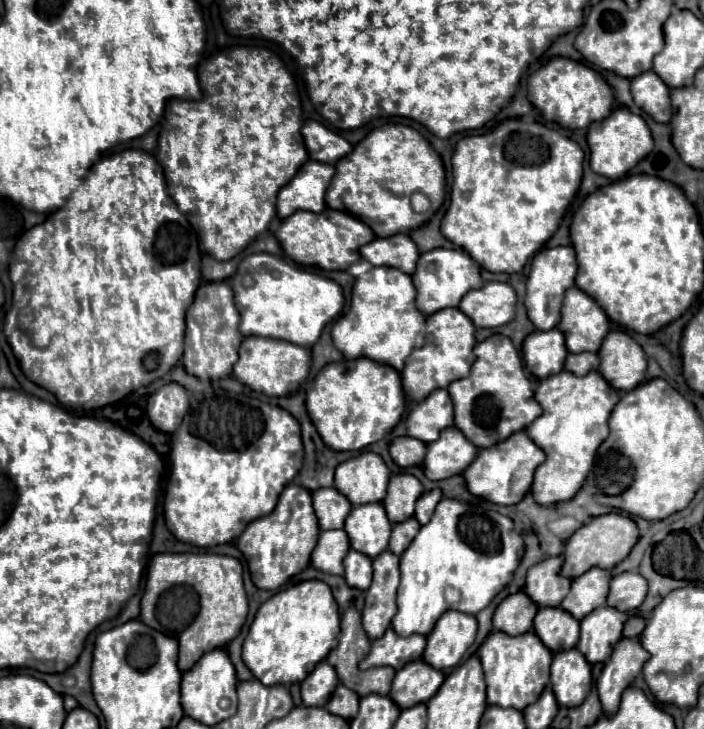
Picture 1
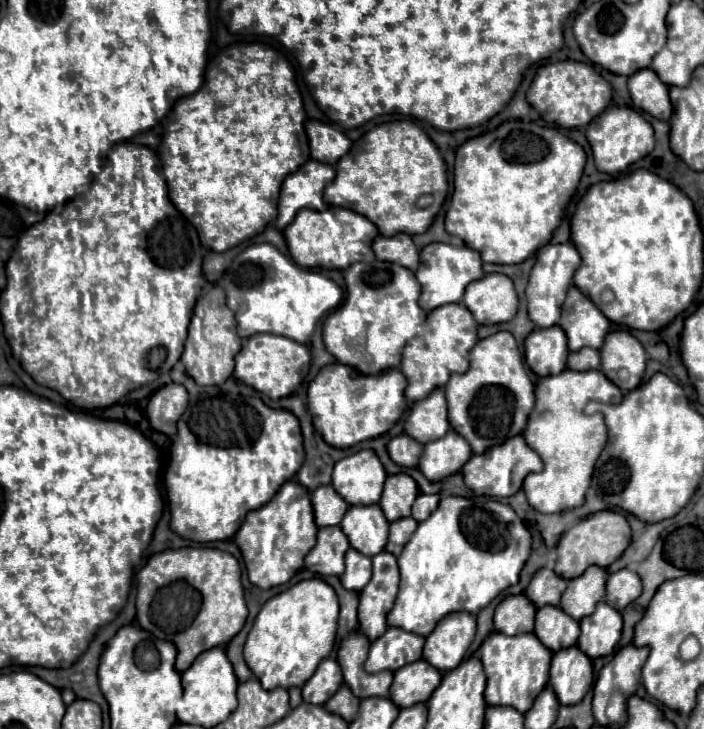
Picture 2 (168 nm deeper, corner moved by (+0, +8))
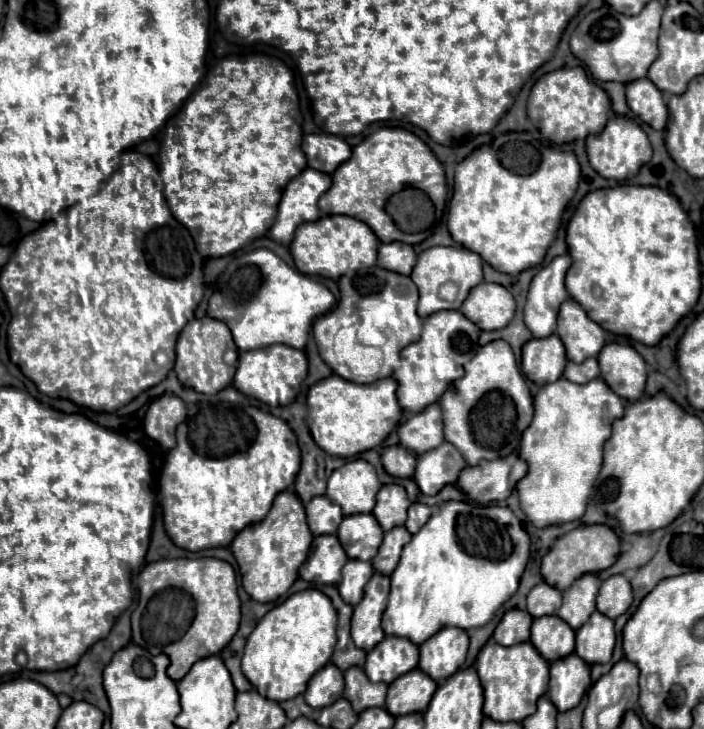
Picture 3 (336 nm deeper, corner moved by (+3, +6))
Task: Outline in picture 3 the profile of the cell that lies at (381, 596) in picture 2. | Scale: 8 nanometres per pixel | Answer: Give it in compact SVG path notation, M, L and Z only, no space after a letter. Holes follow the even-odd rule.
M375 571L375 575L365 585L365 595L361 603L355 605L351 619L351 637L357 647L371 651L383 637L381 617L387 607L389 597L389 577Z

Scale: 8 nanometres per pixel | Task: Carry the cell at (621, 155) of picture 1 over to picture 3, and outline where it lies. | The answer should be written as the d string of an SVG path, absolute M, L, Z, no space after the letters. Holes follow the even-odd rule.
M615 115L607 121L605 129L597 135L587 137L587 155L591 167L605 179L623 181L639 171L641 165L645 165L651 159L651 143L645 135L645 131L629 117Z

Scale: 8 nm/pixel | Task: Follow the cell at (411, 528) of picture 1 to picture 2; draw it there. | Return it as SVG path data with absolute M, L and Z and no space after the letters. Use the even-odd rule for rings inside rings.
M404 517L400 521L390 523L390 539L386 543L386 551L398 557L402 553L404 545L408 543L408 539L412 537L412 533L416 531L416 527L418 527L418 523L412 517Z

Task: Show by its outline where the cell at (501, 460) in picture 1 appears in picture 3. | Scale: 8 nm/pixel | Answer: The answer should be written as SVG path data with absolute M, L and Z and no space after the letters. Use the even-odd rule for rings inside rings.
M517 453L505 455L505 459L481 461L477 467L465 467L459 475L459 489L477 503L503 501L511 495L515 481L527 473L527 465Z

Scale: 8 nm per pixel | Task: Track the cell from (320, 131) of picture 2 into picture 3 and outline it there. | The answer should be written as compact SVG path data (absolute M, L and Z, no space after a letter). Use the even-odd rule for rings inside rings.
M329 133L305 135L301 149L311 169L329 175L351 155L351 147L339 135L329 135Z

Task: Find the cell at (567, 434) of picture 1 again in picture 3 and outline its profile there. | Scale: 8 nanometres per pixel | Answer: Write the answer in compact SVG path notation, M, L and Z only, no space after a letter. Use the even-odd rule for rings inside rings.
M561 377L539 389L533 423L525 429L519 445L519 457L529 463L529 473L517 483L521 509L535 527L581 519L601 471L603 443L611 435L611 423L623 411L625 401L613 395L599 377L583 385Z

